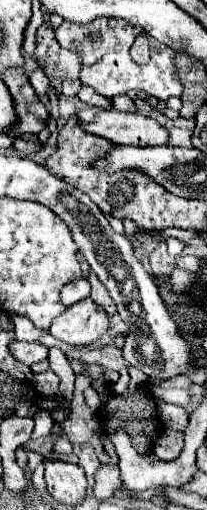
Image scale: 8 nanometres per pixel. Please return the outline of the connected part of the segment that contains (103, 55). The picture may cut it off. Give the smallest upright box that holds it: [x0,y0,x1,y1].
[54,18,182,102]

